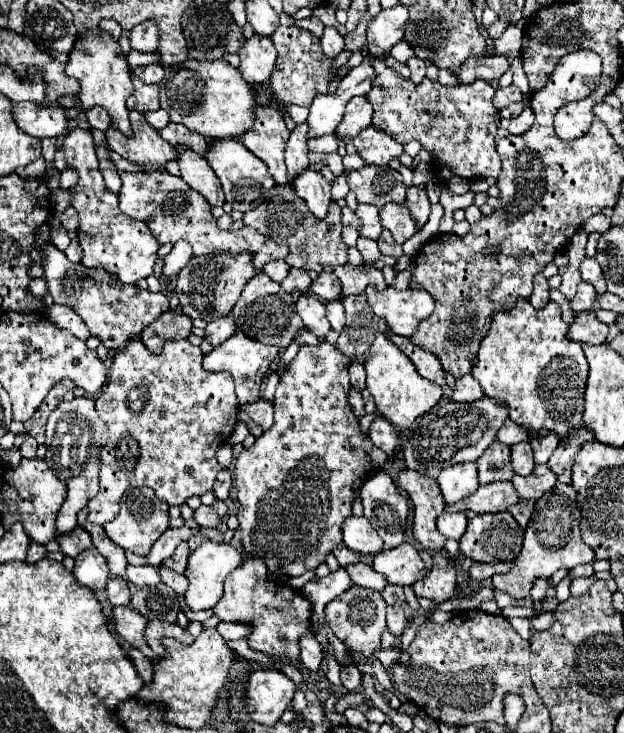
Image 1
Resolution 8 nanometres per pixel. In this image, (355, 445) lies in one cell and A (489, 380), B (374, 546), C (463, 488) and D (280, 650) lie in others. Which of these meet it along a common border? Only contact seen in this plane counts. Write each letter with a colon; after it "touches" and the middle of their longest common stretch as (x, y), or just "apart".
A: apart
B: touches (342, 527)
C: apart
D: touches (263, 561)

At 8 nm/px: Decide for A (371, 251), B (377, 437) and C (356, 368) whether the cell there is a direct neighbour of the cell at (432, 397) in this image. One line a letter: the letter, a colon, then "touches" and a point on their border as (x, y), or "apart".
A: apart
B: touches (390, 422)
C: touches (364, 372)

